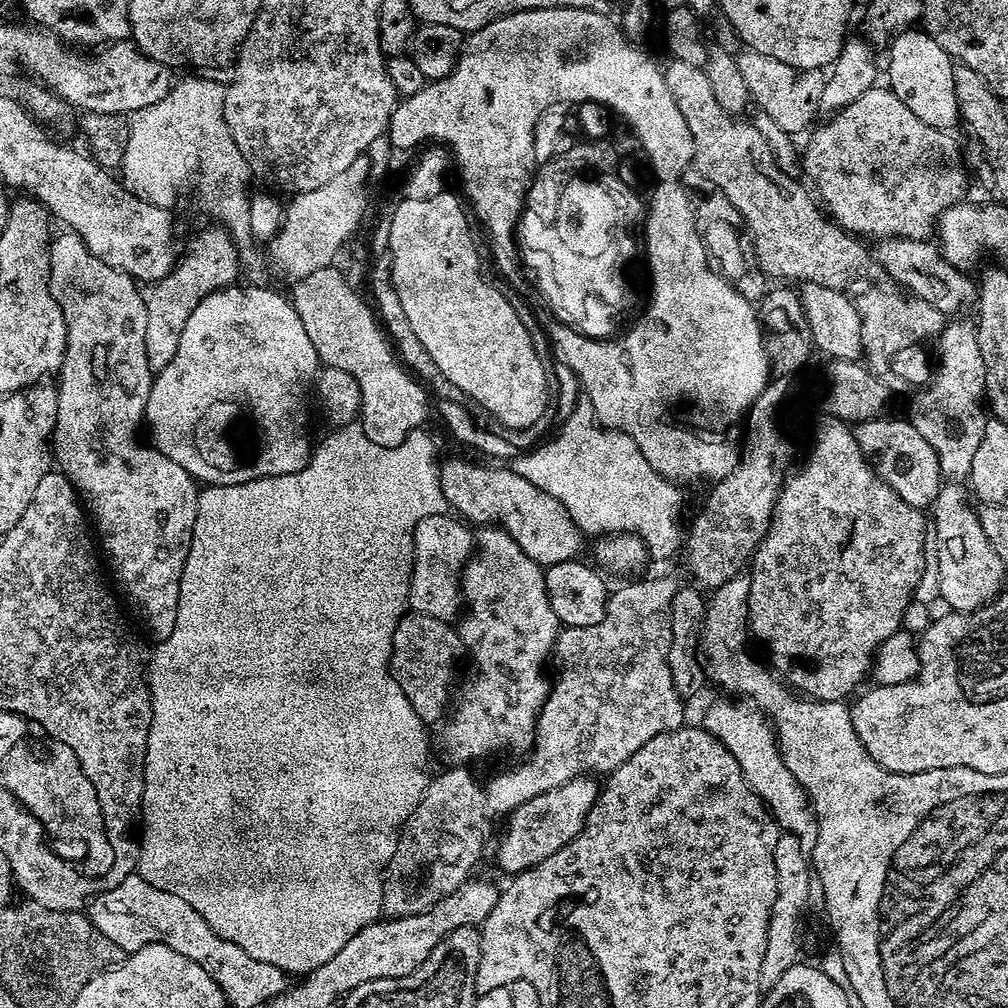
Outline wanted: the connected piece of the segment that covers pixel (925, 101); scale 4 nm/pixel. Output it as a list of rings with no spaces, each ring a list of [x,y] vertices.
[[[905,30],[892,41],[888,52],[888,80],[887,87],[917,118],[922,118],[926,126],[934,126],[941,130],[952,130],[956,120],[961,119],[960,100],[956,96],[954,84],[954,61],[952,57],[930,38],[930,34],[923,30]]]

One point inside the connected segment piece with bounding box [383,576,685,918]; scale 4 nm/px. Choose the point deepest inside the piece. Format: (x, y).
(613, 692)

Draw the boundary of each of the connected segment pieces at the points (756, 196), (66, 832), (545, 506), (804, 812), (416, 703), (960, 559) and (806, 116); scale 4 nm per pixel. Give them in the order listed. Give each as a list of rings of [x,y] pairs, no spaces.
[[[673,59],[667,63],[664,81],[678,110],[682,110],[682,118],[686,118],[694,149],[694,168],[738,210],[752,238],[760,271],[769,277],[781,276],[784,282],[800,280],[841,290],[851,289],[851,284],[866,279],[874,269],[873,253],[864,245],[867,243],[829,218],[817,197],[792,180],[796,178],[772,167],[776,159],[766,138],[762,138],[755,123],[746,124],[745,119],[722,110],[703,68]]]
[[[60,744],[49,756],[13,755],[2,768],[3,787],[10,789],[24,807],[43,821],[49,833],[60,832],[65,837],[76,837],[86,844],[88,875],[104,876],[115,864],[115,848],[110,844],[104,824],[104,811],[100,809],[98,794],[80,769],[78,758],[70,746]]]
[[[452,460],[449,464],[445,463],[442,468],[443,483],[448,486],[453,484],[457,488],[447,489],[449,509],[457,508],[461,513],[456,512],[465,521],[473,520],[476,526],[495,526],[503,529],[506,534],[510,534],[510,538],[514,538],[514,542],[518,542],[518,546],[522,546],[527,556],[534,558],[534,562],[538,565],[547,566],[577,559],[581,555],[580,547],[586,543],[586,537],[574,522],[574,518],[570,518],[566,506],[562,506],[558,498],[550,498],[546,490],[538,490],[534,482],[526,482],[526,478],[522,478],[522,474],[513,472],[511,467],[498,467],[502,468],[487,468],[486,465],[475,464],[472,460]]]
[[[724,699],[728,700],[718,700],[707,708],[704,714],[704,720],[702,720],[702,726],[708,731],[713,732],[713,734],[727,746],[727,749],[730,750],[735,760],[738,761],[740,768],[744,772],[744,777],[747,778],[748,784],[759,794],[760,799],[768,805],[769,811],[772,813],[772,816],[775,817],[776,823],[781,829],[791,835],[800,837],[800,839],[807,843],[815,843],[818,837],[819,823],[815,816],[811,796],[803,784],[799,782],[798,778],[794,776],[793,770],[791,770],[781,758],[775,731],[768,718],[749,701],[736,700],[738,702],[732,702],[730,700],[733,699]]]
[[[409,610],[398,622],[388,665],[394,682],[402,686],[402,694],[410,698],[410,706],[414,706],[421,720],[440,722],[445,719],[446,709],[449,707],[448,691],[451,690],[452,683],[453,688],[457,683],[456,663],[460,656],[462,660],[465,652],[459,631],[449,621],[430,618],[430,614],[418,614]]]
[[[963,483],[943,485],[936,503],[930,508],[930,520],[936,523],[936,544],[940,547],[936,552],[936,572],[940,575],[939,599],[945,600],[951,611],[972,612],[1000,595],[1005,587],[1006,570],[982,528],[980,514],[974,507],[969,489],[960,484]]]
[[[749,47],[735,53],[735,58],[738,70],[742,70],[742,78],[746,81],[751,103],[759,111],[774,118],[774,122],[778,122],[778,126],[782,126],[782,130],[789,134],[797,134],[813,123],[811,120],[821,111],[820,99],[826,79],[823,71],[795,68],[786,62],[778,62],[778,58],[770,58],[770,54],[762,54]]]

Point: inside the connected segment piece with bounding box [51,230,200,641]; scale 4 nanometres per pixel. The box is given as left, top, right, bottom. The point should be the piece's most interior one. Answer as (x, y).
(144, 506)

